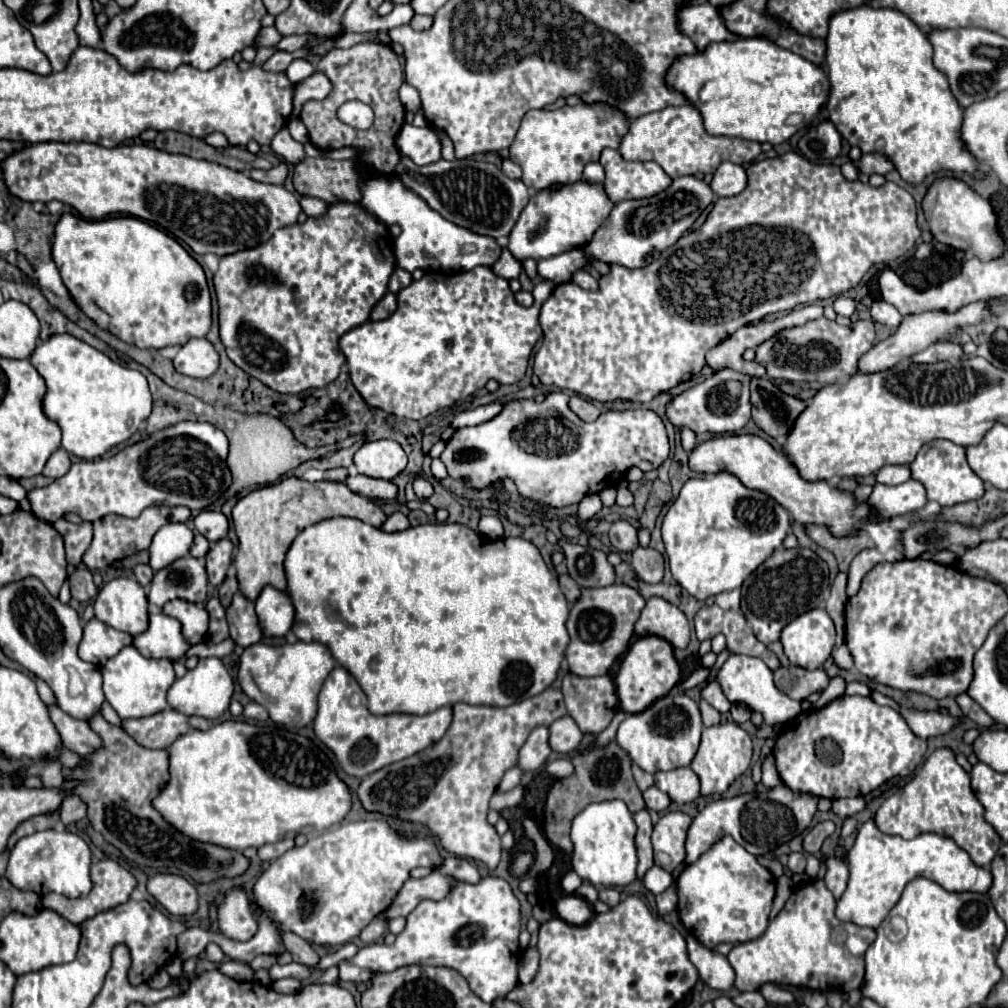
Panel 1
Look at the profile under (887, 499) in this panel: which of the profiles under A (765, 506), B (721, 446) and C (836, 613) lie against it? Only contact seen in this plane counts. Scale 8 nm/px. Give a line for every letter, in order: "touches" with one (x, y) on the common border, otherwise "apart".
A: apart
B: touches (871, 505)
C: apart

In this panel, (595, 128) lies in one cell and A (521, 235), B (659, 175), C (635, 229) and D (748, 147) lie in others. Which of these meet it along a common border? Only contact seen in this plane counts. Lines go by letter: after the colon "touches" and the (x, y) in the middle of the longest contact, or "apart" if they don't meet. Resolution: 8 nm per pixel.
A: touches (570, 183)
B: touches (606, 148)
C: apart
D: touches (624, 134)

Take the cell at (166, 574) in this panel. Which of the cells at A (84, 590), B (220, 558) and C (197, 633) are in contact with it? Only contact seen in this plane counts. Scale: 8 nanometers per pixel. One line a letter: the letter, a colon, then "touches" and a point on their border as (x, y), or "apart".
A: apart
B: touches (206, 572)
C: touches (184, 601)

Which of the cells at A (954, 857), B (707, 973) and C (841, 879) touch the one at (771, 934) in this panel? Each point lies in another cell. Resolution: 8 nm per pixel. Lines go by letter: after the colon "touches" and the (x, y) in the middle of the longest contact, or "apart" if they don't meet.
A: touches (850, 922)
B: touches (732, 969)
C: touches (829, 890)

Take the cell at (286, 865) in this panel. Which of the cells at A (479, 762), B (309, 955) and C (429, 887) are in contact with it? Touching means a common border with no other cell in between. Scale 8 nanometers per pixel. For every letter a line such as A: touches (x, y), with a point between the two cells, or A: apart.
A: touches (434, 837)
B: touches (297, 936)
C: touches (395, 897)

